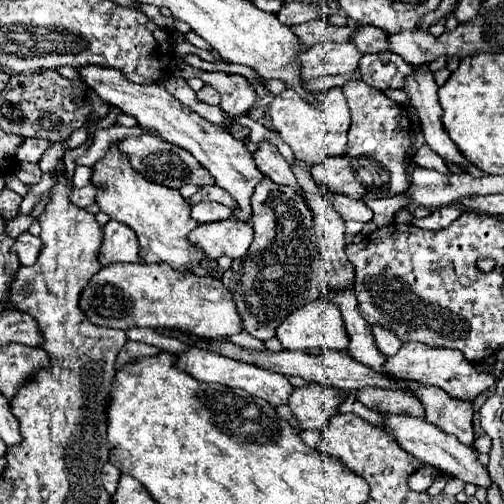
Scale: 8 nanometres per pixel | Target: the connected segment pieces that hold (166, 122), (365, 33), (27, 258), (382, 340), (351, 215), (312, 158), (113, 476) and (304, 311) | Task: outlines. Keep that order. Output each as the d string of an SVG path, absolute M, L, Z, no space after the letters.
M84 66L78 70L80 78L98 92L98 96L120 108L124 114L134 116L134 120L138 122L138 126L142 128L152 128L156 130L164 140L186 148L216 180L216 184L224 190L228 190L234 200L238 202L238 208L234 210L234 218L238 220L248 220L250 218L250 196L256 188L256 184L264 178L262 172L256 168L252 154L248 152L248 148L236 140L232 134L226 132L226 128L206 122L204 118L200 118L196 112L192 112L188 106L180 104L176 98L172 98L164 86L160 84L134 84L130 82L120 70L116 68L100 68L100 66Z
M356 26L352 42L358 46L362 54L378 54L390 50L386 34L376 26Z
M24 232L24 234L20 234L16 238L16 242L12 246L12 252L18 254L22 266L32 266L38 260L40 248L42 248L42 240L32 236L32 234L28 234L28 232Z
M372 326L372 332L374 332L374 340L376 340L376 346L380 348L382 354L386 356L394 356L398 350L400 350L400 340L396 334L388 332L386 328L380 328L380 326Z
M334 194L330 196L336 212L344 218L344 220L360 220L360 222L370 222L372 218L372 210L360 202L360 200L352 200L344 194Z
M330 88L326 92L320 92L318 100L320 100L320 104L314 106L314 104L304 102L294 90L284 90L282 94L278 94L274 98L274 102L270 106L270 120L272 120L274 130L292 148L292 152L294 152L294 156L298 160L310 162L312 166L318 166L324 160L334 158L334 156L344 156L344 152L346 152L346 140L348 140L346 134L348 134L348 128L350 128L350 112L348 112L348 104L346 104L346 98L342 94L342 88Z
M107 462L102 467L102 484L104 484L104 488L106 488L110 494L116 492L116 484L119 482L120 475L120 470L110 462Z
M314 300L304 304L302 308L288 314L288 318L276 328L276 336L286 350L348 350L348 334L342 324L342 316L338 306L332 300Z

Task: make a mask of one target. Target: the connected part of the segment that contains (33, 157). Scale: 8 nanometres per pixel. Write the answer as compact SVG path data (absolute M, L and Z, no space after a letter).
M26 138L24 144L16 152L18 162L40 162L44 152L52 146L50 140L40 140L40 138Z

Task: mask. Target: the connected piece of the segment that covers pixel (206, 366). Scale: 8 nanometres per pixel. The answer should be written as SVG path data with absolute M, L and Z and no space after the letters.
M194 346L176 356L176 368L188 372L190 376L194 376L200 382L224 384L228 388L240 388L240 390L244 390L252 396L268 400L272 406L286 404L290 394L292 394L292 386L290 386L290 382L284 374L276 374L276 372L268 372L268 370L252 366L252 364L242 364L242 362L236 362L236 360L228 360L228 358L216 354L216 352L208 352L208 350L204 352L204 350L194 348Z

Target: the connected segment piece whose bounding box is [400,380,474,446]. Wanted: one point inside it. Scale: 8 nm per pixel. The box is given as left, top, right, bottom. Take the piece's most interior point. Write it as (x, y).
(453, 416)

